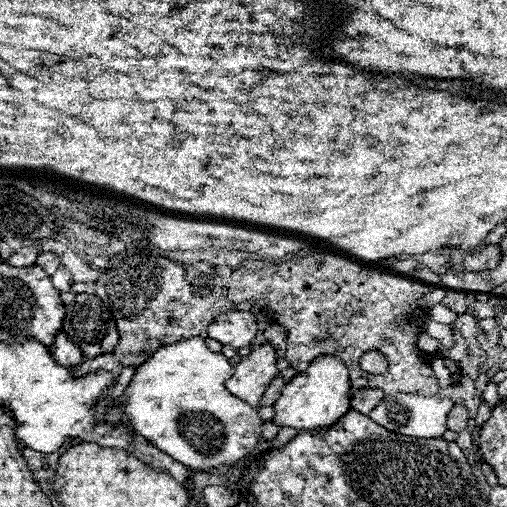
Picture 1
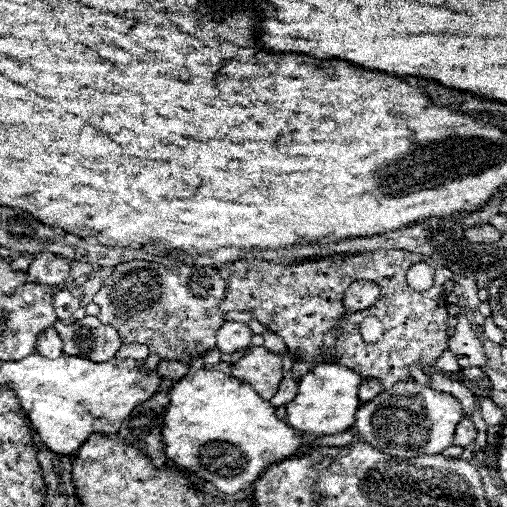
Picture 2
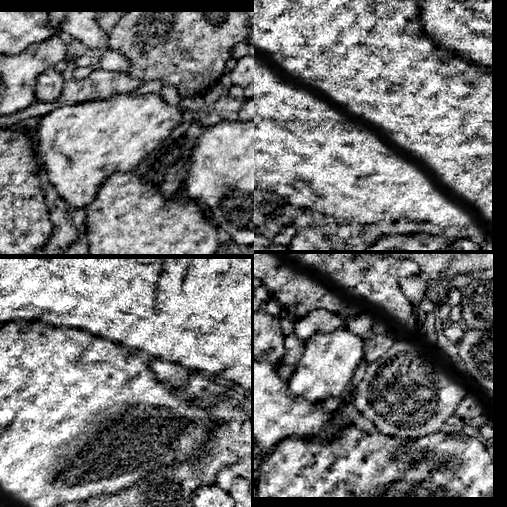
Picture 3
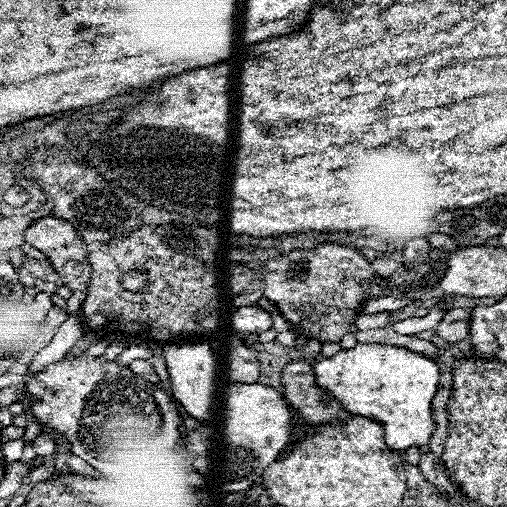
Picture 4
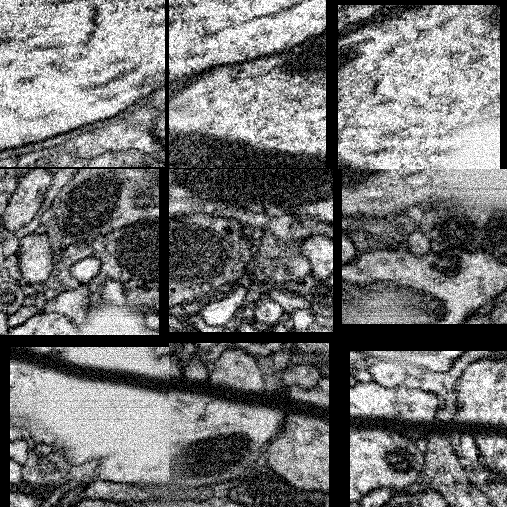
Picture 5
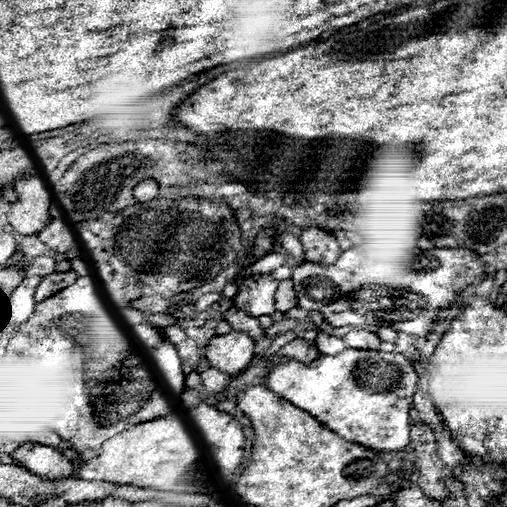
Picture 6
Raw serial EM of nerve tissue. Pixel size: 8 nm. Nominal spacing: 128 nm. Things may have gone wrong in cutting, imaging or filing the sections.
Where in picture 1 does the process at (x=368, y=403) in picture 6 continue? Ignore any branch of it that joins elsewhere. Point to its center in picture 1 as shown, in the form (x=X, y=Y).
(x=49, y=407)

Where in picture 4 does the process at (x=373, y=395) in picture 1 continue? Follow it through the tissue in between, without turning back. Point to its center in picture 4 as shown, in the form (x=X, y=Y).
(x=140, y=368)

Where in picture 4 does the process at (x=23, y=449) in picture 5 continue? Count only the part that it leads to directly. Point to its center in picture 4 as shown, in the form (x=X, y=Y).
(x=12, y=450)

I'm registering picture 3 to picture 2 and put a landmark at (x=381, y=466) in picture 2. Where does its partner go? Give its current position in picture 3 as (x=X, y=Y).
(x=380, y=439)

